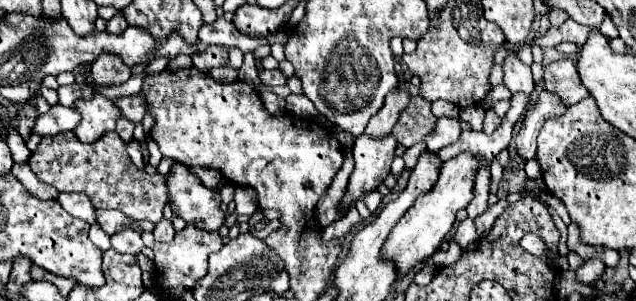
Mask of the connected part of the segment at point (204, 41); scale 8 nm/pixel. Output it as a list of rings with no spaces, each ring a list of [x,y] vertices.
[[[216,19],[212,25],[202,25],[198,33],[198,43],[202,47],[206,45],[222,45],[222,47],[236,47],[242,53],[252,53],[260,45],[268,45],[266,39],[258,37],[246,37],[236,31],[236,27],[226,19]]]

